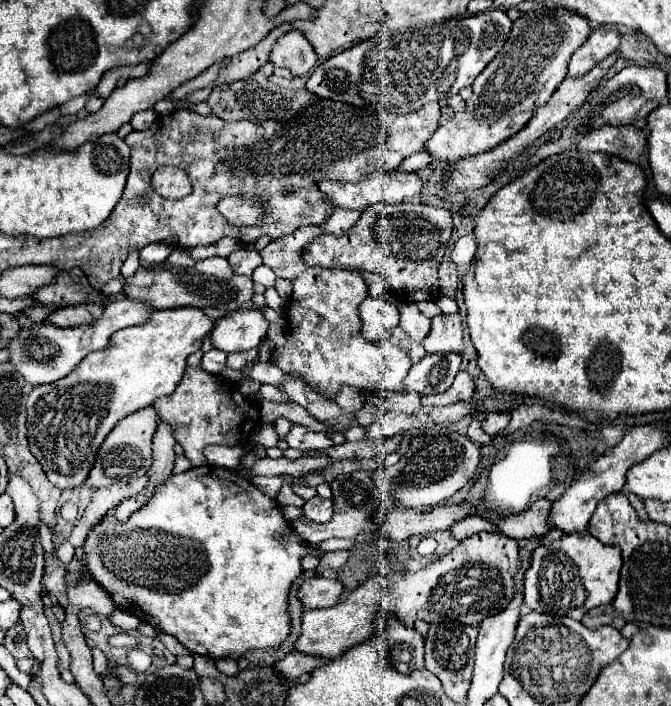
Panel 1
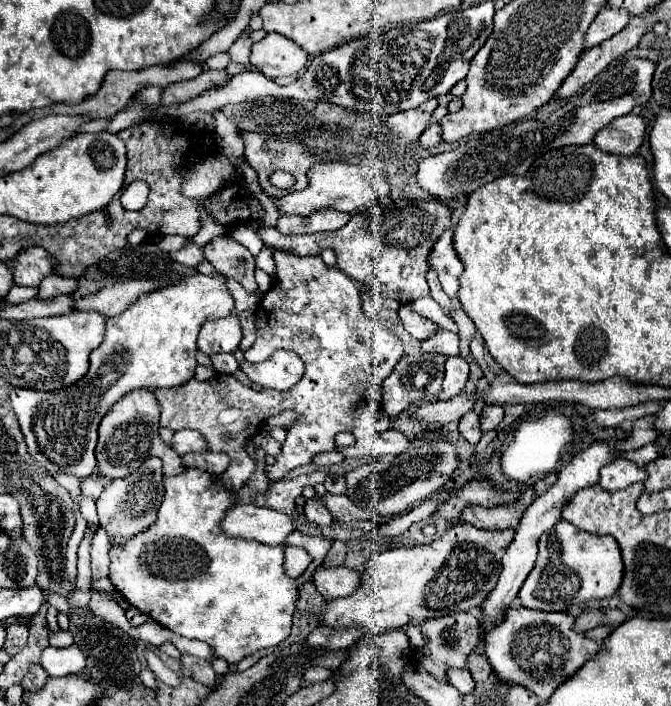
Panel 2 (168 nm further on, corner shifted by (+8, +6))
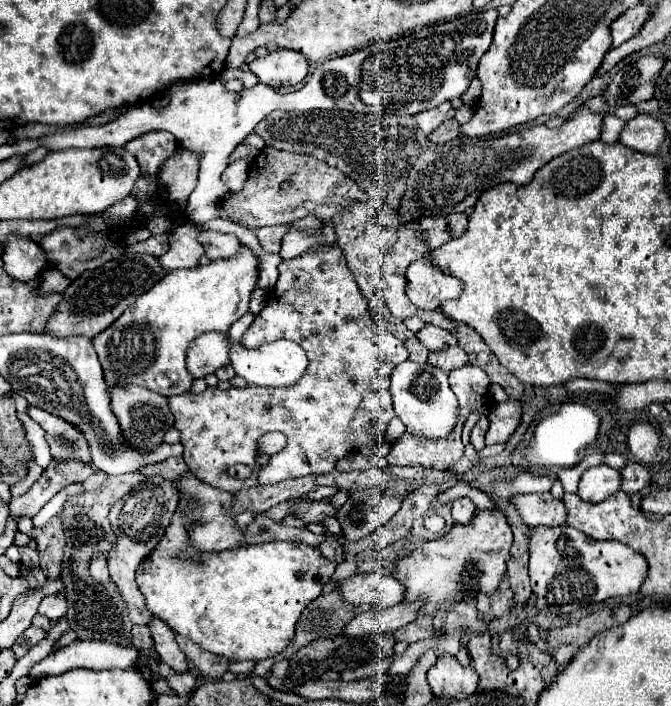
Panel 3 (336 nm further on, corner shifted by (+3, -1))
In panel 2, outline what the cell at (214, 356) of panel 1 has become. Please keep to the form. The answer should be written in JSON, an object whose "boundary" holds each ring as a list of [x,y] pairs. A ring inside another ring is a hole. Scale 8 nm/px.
{"boundary":[[[220,353],[220,355],[216,355],[216,357],[210,357],[212,359],[212,363],[214,363],[214,369],[218,371],[218,373],[234,373],[234,371],[238,371],[238,361],[236,361],[236,357],[234,355],[230,355],[230,353]]]}

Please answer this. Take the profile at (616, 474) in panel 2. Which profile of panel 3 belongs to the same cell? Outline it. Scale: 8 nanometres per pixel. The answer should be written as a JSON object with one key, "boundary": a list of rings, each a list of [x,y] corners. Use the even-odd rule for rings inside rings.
{"boundary":[[[595,466],[589,468],[579,482],[577,494],[587,502],[601,502],[605,496],[611,496],[613,492],[621,490],[621,472],[611,466]]]}

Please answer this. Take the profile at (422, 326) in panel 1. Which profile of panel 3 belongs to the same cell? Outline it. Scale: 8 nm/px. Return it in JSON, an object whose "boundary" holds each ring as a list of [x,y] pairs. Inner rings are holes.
{"boundary":[[[427,324],[423,330],[419,330],[417,334],[417,340],[421,342],[421,344],[425,344],[431,352],[433,350],[441,350],[441,348],[445,348],[445,346],[453,346],[453,344],[457,344],[457,340],[455,340],[455,336],[451,334],[451,332],[447,332],[445,328],[439,328],[439,326],[435,326],[435,324]]]}

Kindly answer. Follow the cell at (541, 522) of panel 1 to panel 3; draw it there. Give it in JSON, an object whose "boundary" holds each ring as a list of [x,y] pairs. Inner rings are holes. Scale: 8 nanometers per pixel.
{"boundary":[[[459,498],[451,504],[451,512],[453,512],[455,524],[469,524],[477,514],[477,508],[469,498]]]}

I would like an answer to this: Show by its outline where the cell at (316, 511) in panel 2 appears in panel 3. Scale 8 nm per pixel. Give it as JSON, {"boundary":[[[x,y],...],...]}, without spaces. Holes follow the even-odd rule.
{"boundary":[[[325,532],[325,542],[319,546],[319,550],[323,552],[323,556],[327,556],[329,560],[335,560],[335,562],[343,562],[343,554],[339,554],[339,548],[341,544],[337,542],[337,538],[331,534],[331,532]]]}

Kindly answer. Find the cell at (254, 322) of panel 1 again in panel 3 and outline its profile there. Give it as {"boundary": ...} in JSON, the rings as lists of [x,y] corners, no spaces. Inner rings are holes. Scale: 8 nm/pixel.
{"boundary":[[[205,332],[189,346],[187,370],[193,378],[203,378],[209,372],[217,372],[217,368],[229,364],[229,352],[231,344],[225,334]]]}

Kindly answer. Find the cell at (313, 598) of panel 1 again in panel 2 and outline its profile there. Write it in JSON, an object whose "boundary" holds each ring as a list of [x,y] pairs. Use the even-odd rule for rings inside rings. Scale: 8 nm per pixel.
{"boundary":[[[322,567],[314,573],[314,585],[326,599],[346,597],[362,583],[362,573],[348,567]]]}

